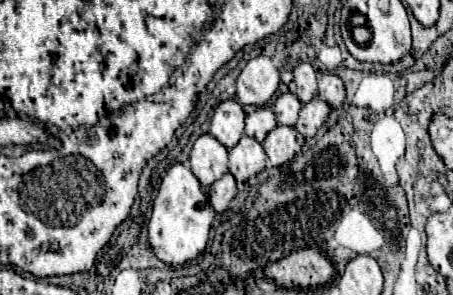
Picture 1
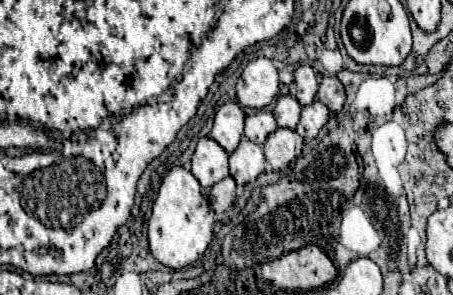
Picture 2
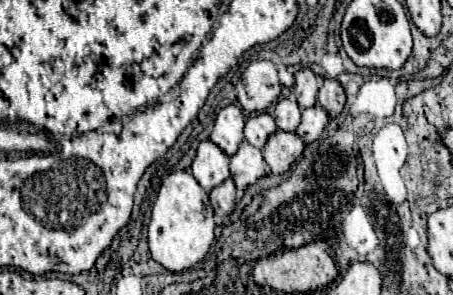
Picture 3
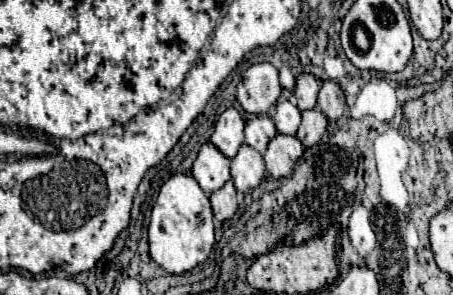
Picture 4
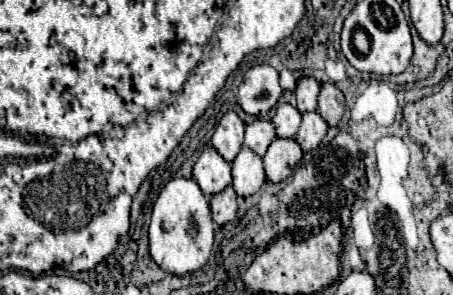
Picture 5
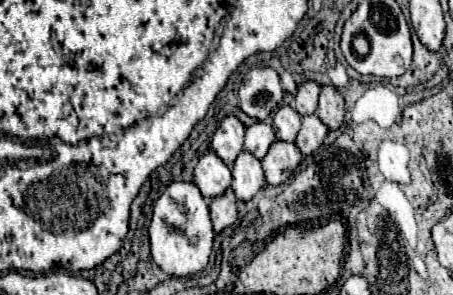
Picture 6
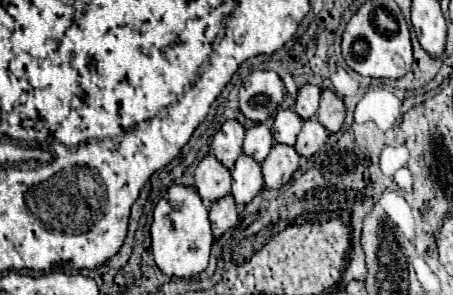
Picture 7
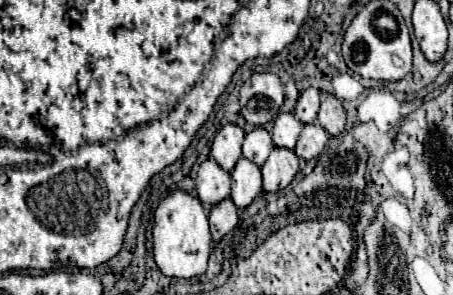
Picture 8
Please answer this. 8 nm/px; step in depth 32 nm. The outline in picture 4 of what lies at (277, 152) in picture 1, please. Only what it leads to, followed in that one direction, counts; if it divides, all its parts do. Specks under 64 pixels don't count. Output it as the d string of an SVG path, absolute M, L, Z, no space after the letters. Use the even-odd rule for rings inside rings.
M276 134L268 142L268 148L264 152L264 162L266 162L270 176L272 178L286 176L294 168L294 164L302 156L302 152L304 152L304 146L296 136Z

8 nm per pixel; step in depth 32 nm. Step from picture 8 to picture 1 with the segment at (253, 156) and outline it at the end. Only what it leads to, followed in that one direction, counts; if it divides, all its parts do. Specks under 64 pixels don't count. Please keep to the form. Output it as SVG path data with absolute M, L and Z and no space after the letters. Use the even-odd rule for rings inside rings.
M260 106L254 112L246 114L246 134L256 138L256 140L264 140L266 134L276 126L276 114L270 106Z

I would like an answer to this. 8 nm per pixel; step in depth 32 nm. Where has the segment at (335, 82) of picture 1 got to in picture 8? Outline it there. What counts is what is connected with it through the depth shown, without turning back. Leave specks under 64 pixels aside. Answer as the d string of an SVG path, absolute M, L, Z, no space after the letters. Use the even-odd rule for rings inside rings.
M324 92L322 100L320 100L320 112L318 112L318 124L330 134L330 136L338 136L344 130L346 124L346 112L342 102L334 96Z

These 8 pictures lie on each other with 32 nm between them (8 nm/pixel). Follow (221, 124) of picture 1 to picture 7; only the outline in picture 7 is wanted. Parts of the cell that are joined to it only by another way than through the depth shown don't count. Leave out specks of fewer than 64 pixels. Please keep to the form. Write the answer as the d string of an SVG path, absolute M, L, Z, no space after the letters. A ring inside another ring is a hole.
M226 120L222 128L214 134L212 140L212 154L226 166L232 168L236 158L242 154L242 140L244 140L244 128L238 120Z

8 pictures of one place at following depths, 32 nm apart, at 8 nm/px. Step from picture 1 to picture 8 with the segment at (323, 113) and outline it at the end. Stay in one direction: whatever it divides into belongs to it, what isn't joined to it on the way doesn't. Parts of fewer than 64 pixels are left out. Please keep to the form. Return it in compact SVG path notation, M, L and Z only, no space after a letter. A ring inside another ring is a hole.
M312 122L312 124L304 124L302 132L300 132L300 138L296 142L296 148L294 152L304 158L304 160L312 160L320 154L320 150L324 148L324 144L330 140L328 132L318 124L318 122Z

